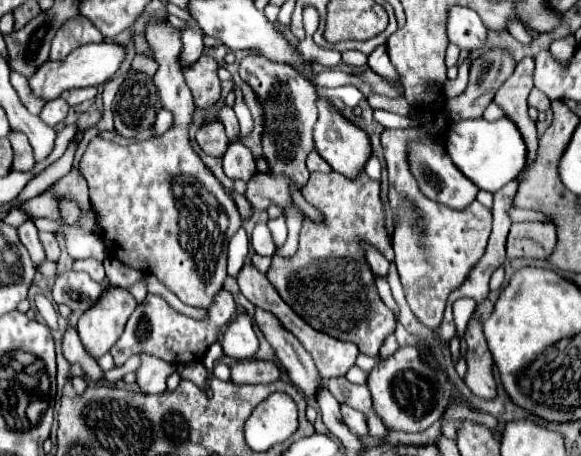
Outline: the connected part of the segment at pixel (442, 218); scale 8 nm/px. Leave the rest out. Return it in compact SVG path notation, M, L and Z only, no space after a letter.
M433 100L419 108L415 116L419 126L405 130L385 128L381 134L381 144L385 150L385 162L389 172L389 206L395 218L395 230L391 238L391 246L395 252L395 264L401 276L401 284L405 288L405 298L415 312L417 320L429 328L439 328L443 322L443 312L449 294L459 288L467 274L475 268L475 264L485 254L487 238L491 234L491 212L473 202L467 210L453 210L439 202L429 200L409 170L409 144L415 140L431 140L439 146L445 146L449 116L445 112L445 102Z

